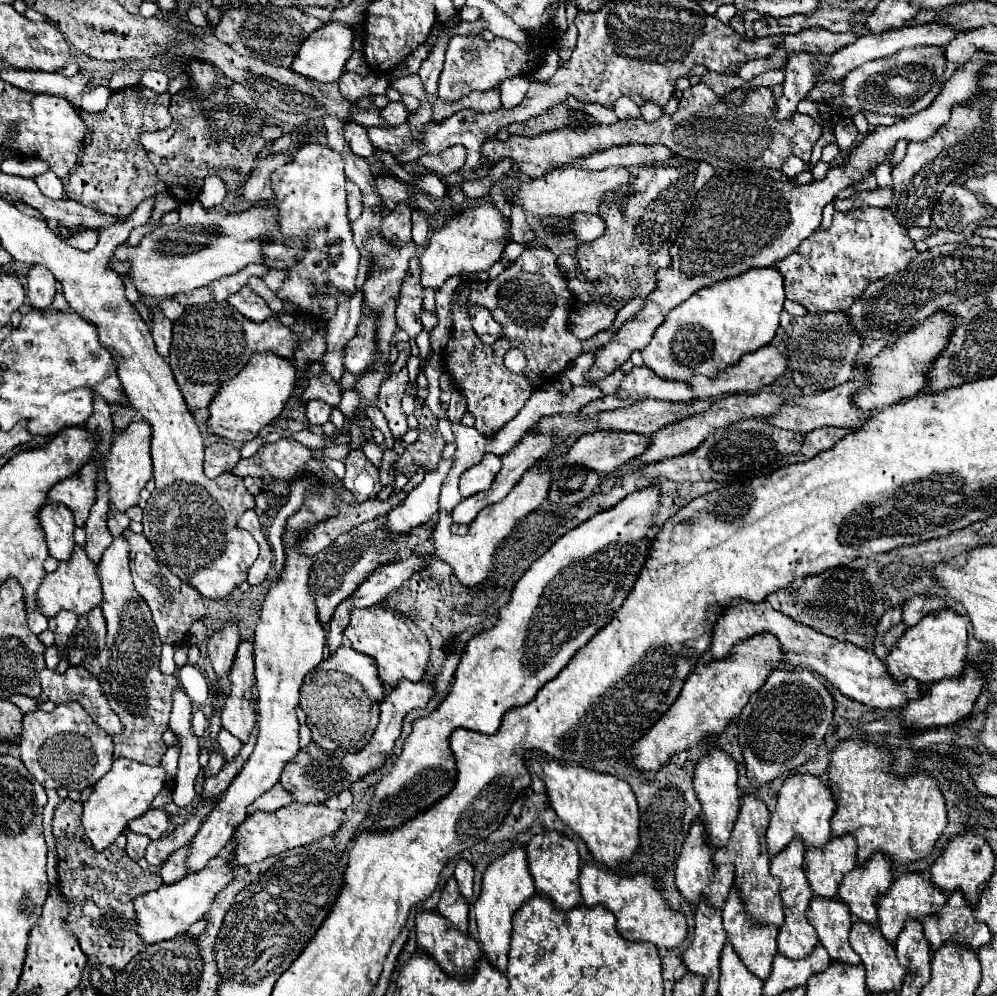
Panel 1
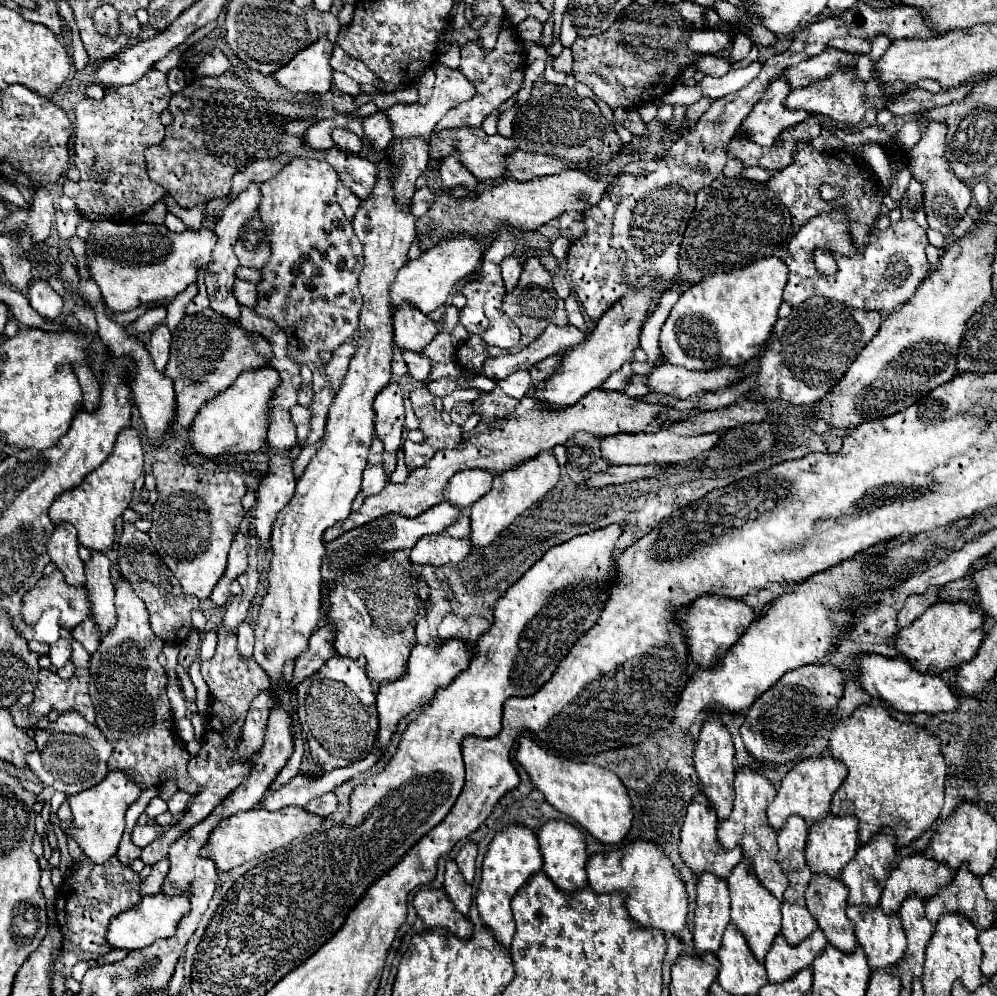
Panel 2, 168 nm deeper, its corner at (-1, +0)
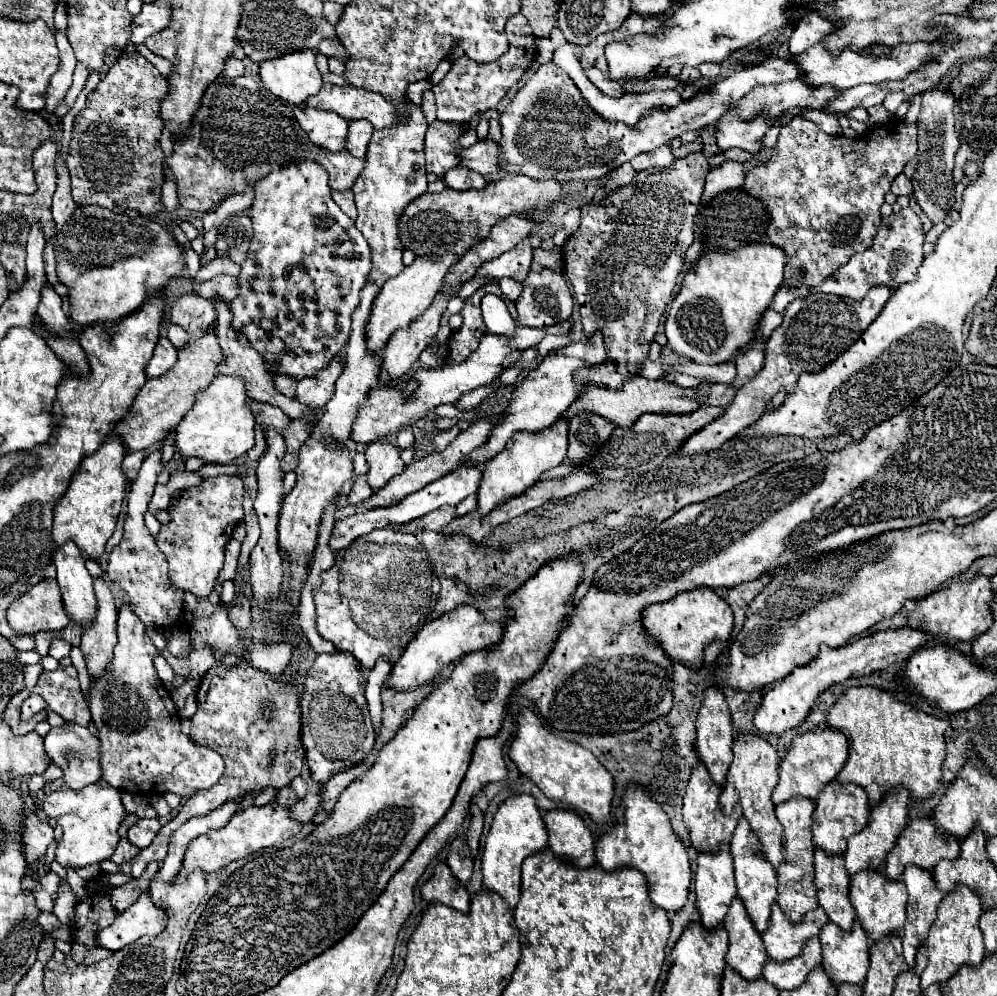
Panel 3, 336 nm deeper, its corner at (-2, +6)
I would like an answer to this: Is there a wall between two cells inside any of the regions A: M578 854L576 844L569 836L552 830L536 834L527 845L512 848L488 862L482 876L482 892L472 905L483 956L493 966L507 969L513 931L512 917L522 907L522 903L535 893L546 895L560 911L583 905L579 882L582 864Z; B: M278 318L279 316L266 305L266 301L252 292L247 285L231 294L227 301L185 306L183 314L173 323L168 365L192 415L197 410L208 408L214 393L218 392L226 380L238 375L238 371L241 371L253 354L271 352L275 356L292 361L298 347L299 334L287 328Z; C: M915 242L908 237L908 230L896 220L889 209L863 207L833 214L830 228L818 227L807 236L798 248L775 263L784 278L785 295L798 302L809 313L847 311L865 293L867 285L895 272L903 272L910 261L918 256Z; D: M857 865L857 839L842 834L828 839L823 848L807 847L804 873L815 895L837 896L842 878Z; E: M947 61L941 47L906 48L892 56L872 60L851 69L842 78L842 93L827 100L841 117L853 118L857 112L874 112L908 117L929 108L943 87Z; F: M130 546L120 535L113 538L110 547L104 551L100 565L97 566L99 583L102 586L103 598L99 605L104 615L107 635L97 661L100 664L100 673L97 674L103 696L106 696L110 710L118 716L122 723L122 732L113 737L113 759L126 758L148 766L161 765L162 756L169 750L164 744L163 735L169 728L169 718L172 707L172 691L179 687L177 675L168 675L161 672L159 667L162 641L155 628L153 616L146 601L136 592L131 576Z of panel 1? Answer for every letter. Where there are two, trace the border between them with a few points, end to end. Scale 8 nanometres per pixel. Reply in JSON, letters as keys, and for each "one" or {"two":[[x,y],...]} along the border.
{"A":{"two":[[524,846],[529,869],[536,892]]},"B":{"two":[[227,301],[229,305],[254,322],[261,322],[275,315]]},"C":"one","D":"one","E":"one","F":"one"}

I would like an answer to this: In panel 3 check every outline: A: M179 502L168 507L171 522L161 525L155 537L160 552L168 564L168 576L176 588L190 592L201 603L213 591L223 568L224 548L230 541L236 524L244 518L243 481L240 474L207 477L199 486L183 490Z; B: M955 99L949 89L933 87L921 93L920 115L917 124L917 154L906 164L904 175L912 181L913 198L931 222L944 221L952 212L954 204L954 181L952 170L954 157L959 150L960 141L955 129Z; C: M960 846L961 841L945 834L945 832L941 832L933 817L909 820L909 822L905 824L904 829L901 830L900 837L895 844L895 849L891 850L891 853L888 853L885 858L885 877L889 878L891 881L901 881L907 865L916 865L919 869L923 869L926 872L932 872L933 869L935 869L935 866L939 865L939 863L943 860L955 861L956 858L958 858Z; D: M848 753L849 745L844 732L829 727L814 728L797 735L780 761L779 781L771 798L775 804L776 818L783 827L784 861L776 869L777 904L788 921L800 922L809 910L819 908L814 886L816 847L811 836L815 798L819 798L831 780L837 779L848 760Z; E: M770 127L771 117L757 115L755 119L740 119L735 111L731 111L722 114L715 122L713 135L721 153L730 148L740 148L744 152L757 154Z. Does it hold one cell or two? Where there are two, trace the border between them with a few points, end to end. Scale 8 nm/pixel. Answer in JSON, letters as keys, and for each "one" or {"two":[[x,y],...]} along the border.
{"A":"one","B":"one","C":"one","D":{"two":[[814,799],[805,796],[793,796],[775,805]]},"E":"one"}

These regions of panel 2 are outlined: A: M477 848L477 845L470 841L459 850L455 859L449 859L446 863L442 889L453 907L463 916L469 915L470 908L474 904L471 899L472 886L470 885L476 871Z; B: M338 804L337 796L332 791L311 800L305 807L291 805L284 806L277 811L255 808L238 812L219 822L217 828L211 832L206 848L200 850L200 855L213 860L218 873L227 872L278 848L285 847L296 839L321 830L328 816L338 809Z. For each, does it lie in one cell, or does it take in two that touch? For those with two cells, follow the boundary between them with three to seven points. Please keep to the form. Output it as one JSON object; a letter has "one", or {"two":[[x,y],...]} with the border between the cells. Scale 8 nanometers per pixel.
{"A":{"two":[[454,859],[458,872],[470,884]]},"B":{"two":[[303,809],[315,813],[326,818]]}}

